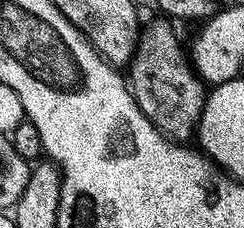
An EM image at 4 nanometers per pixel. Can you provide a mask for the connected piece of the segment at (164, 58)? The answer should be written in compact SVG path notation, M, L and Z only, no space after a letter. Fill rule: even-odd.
M158 18L152 24L144 23L135 41L135 50L129 65L129 87L135 94L135 100L139 103L139 109L153 122L155 127L165 136L170 136L176 142L187 142L196 135L199 127L199 119L203 113L203 101L205 99L205 87L201 81L200 73L196 72L192 61L189 59L188 49L183 49L179 36L175 33L176 25L170 19Z

